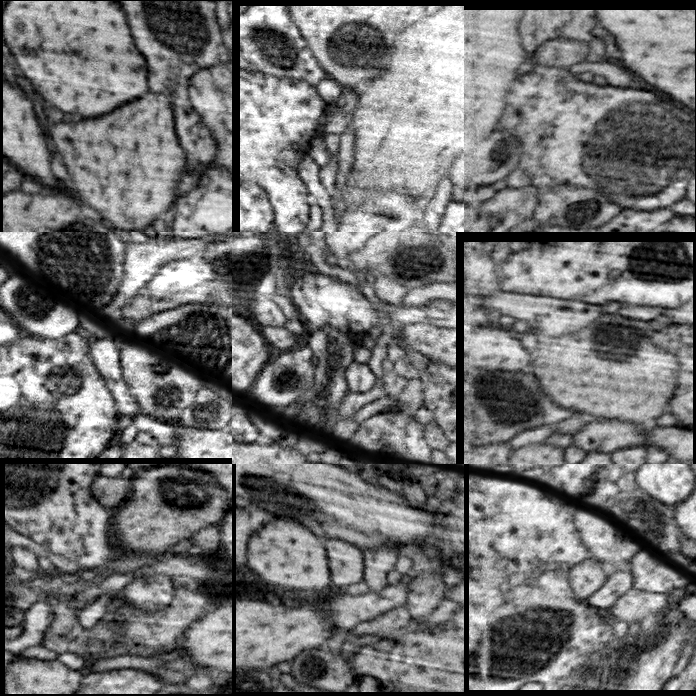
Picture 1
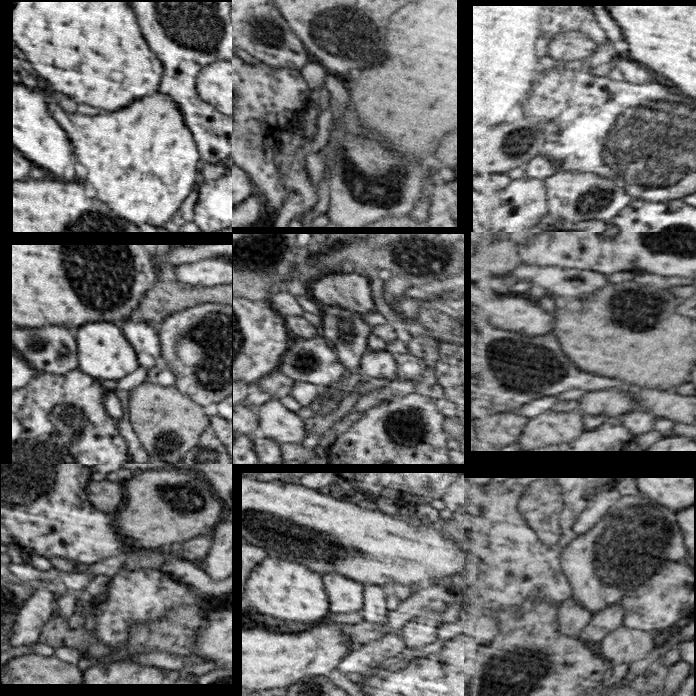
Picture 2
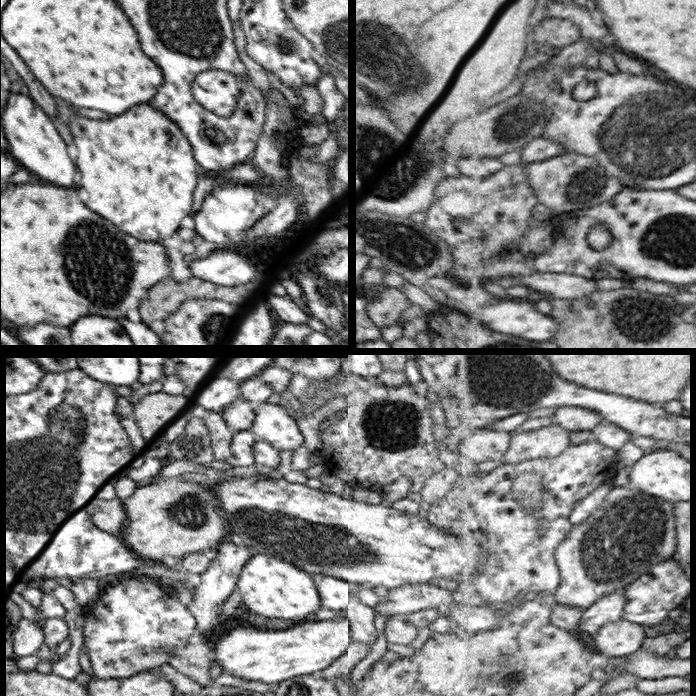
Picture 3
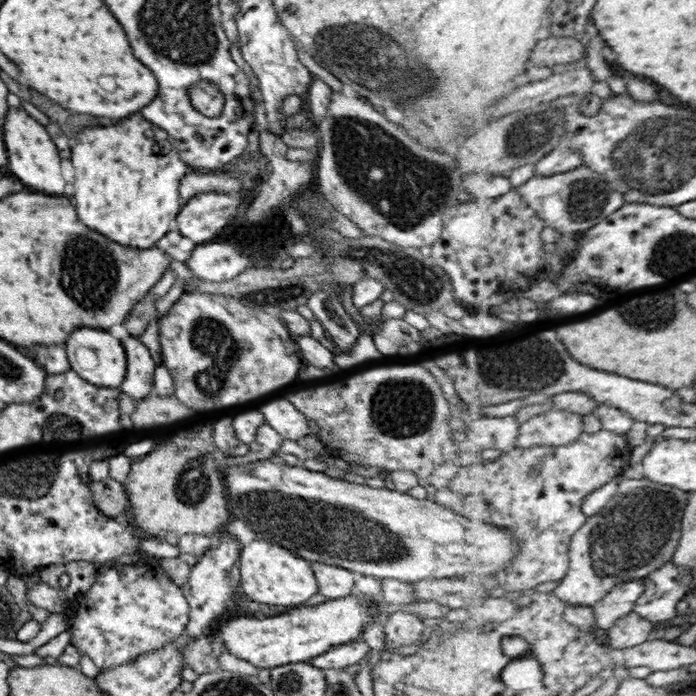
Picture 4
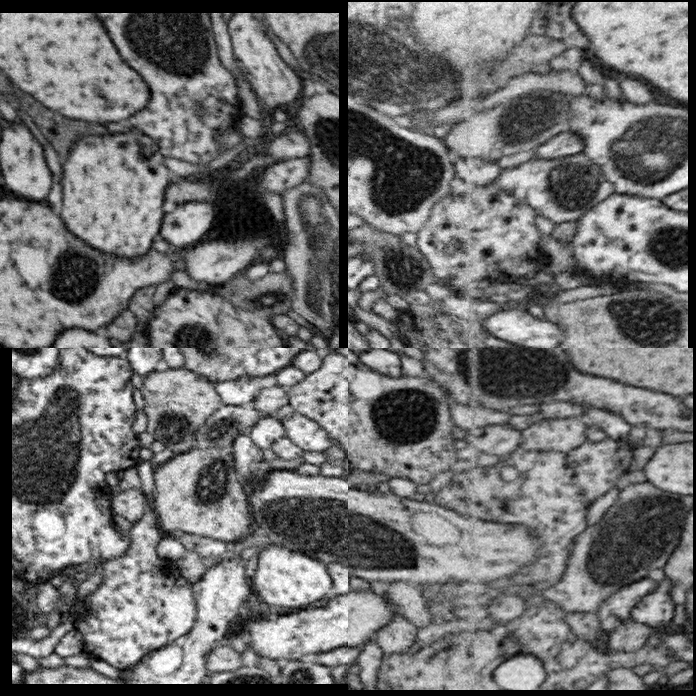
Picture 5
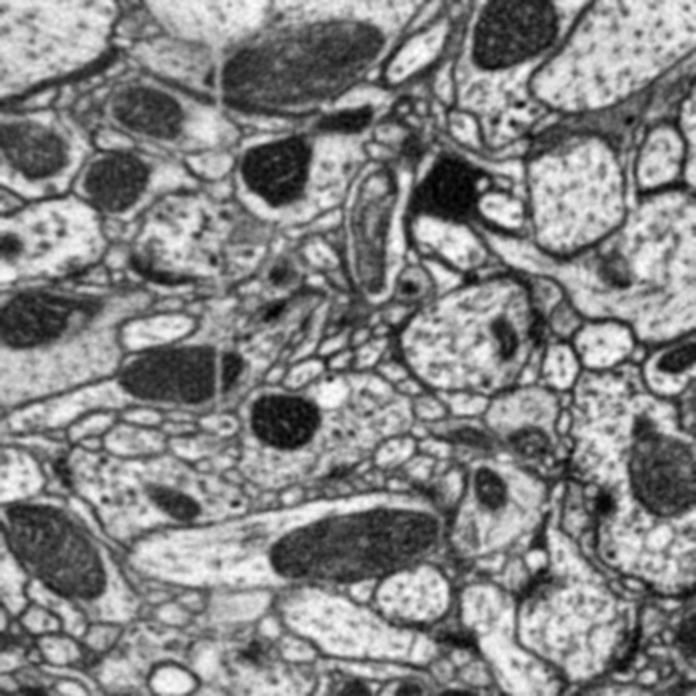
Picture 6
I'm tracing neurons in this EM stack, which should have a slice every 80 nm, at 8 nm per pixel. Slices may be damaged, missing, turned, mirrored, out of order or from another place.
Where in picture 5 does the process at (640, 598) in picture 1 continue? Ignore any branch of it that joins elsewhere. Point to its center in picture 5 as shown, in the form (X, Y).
(631, 636)

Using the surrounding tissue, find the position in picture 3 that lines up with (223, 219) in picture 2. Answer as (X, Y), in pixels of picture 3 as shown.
(229, 230)

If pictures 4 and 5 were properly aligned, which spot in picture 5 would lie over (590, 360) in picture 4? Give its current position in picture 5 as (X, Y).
(590, 368)

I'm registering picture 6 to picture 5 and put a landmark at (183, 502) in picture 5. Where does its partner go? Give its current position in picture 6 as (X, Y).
(523, 514)

